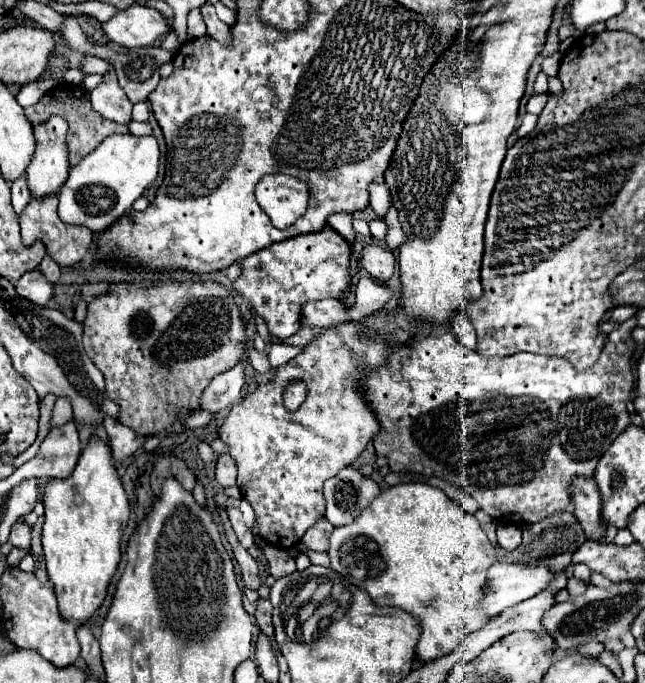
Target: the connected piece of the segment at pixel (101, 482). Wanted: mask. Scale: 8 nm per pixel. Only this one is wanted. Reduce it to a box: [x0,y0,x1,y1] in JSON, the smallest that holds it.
[42,438,130,626]

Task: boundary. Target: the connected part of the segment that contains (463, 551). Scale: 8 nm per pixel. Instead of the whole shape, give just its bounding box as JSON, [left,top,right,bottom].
[328,484,496,660]

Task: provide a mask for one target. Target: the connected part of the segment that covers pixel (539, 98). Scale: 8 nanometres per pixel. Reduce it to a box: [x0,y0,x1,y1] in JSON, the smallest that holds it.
[526,93,547,115]

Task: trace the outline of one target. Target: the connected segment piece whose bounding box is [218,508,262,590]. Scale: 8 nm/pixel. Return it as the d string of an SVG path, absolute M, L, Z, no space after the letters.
M218 508L218 514L220 514L220 520L224 524L224 532L226 532L226 538L232 546L232 552L234 552L234 558L242 570L242 580L248 588L252 590L258 590L260 588L260 574L258 574L258 564L256 560L242 548L242 544L238 544L238 538L234 536L234 530L232 530L232 524L228 520L228 514L226 514L226 508Z

